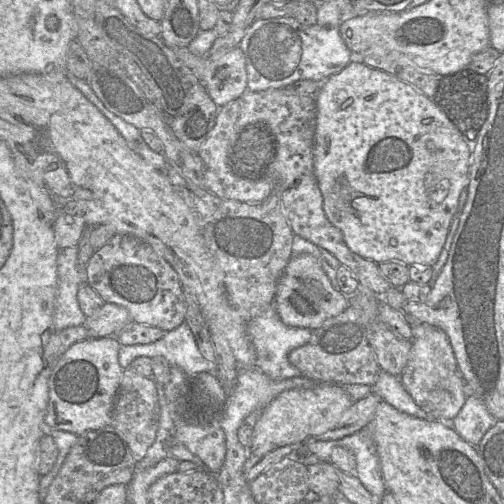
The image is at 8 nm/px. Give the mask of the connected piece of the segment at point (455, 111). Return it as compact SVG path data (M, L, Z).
M467 66L454 75L441 77L437 94L433 100L462 133L478 133L488 115L487 75L479 74Z

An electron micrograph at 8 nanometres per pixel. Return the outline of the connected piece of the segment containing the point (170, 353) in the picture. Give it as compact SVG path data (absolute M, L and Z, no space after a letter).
M184 321L162 338L149 344L120 345L118 360L122 369L140 356L163 356L172 366L181 368L189 377L204 371L216 373L217 365L200 352L193 332Z

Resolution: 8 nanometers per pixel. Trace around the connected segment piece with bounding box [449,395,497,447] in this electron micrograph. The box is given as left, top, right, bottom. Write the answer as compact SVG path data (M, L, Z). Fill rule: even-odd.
M468 395L463 407L449 424L463 440L477 447L496 421L478 397Z

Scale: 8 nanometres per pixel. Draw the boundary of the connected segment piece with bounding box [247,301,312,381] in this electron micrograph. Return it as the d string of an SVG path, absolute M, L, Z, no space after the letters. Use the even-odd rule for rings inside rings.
M273 301L265 311L248 321L247 334L256 353L255 368L275 381L302 376L299 369L289 362L288 354L293 349L305 345L311 338L312 330L285 325Z

